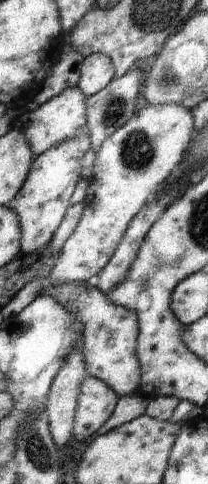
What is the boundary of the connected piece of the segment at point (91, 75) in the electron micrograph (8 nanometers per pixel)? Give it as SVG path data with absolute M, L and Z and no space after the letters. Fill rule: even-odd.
M101 53L85 57L80 71L78 86L86 97L102 91L115 77L115 69L110 57Z

